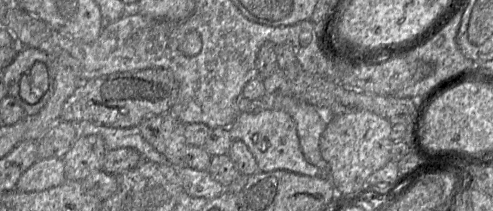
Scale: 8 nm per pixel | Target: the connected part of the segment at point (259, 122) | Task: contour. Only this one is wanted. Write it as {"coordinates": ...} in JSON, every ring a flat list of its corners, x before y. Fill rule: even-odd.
{"coordinates":[[264,109,251,113,242,112,228,128,232,140,241,140,247,145,257,162,258,171,286,170,310,177,321,175,321,170,305,159,300,148,296,124,285,111]]}

